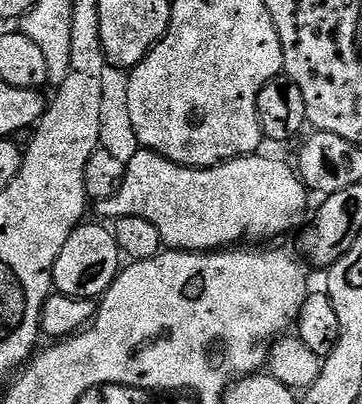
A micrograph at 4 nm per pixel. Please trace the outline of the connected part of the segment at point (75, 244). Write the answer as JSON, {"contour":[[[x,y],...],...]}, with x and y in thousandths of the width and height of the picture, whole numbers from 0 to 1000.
{"contour":[[[290,554],[210,559],[174,604],[174,624],[152,644],[146,666],[146,715],[155,725],[199,738],[276,740],[301,708],[323,691],[340,658],[340,631],[323,609],[309,567]]]}

